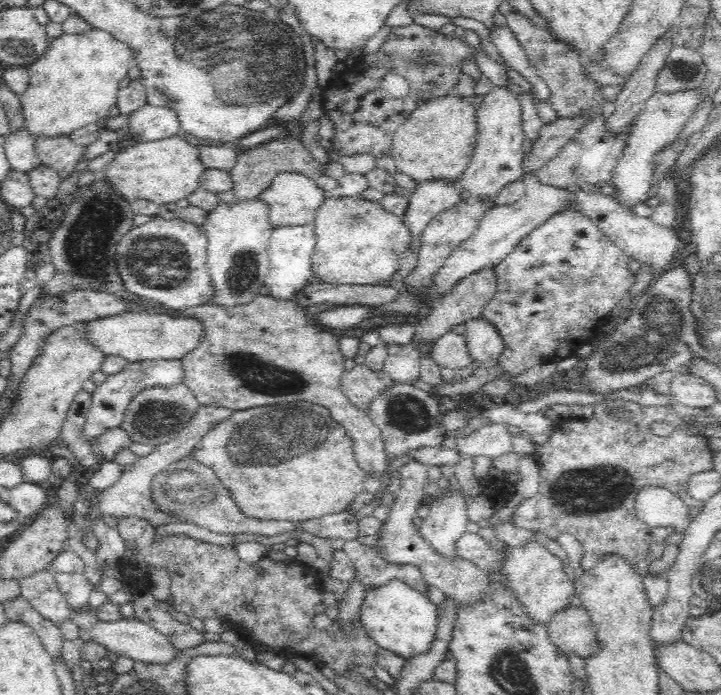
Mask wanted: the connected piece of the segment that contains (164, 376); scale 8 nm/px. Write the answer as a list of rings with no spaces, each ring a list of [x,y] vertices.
[[[154,359],[138,362],[129,362],[122,372],[112,374],[93,392],[93,402],[87,414],[87,424],[83,430],[85,440],[90,442],[102,437],[107,430],[118,428],[124,423],[124,416],[132,400],[146,388],[152,386],[174,386],[182,384],[184,380],[184,367],[180,359]]]

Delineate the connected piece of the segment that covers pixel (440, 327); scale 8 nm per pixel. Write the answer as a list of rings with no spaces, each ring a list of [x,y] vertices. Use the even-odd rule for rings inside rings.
[[[488,267],[480,270],[479,273],[467,276],[453,286],[453,290],[440,297],[434,304],[430,316],[426,320],[416,323],[416,336],[412,340],[412,345],[419,347],[422,341],[438,340],[444,333],[452,328],[452,325],[462,324],[473,318],[480,317],[484,306],[496,294],[496,271],[494,267]]]

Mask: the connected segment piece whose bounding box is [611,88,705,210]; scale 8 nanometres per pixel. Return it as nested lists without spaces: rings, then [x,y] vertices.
[[[697,88],[692,90],[680,90],[674,94],[665,92],[654,92],[642,112],[634,118],[633,125],[629,130],[624,154],[614,170],[612,183],[617,187],[617,200],[627,208],[634,208],[636,204],[645,203],[648,200],[650,189],[653,185],[654,155],[662,148],[672,144],[683,131],[684,125],[692,116],[703,99],[703,92]]]

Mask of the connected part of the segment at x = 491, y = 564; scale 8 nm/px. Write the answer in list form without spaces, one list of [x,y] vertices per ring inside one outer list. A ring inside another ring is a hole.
[[[466,532],[457,543],[458,556],[469,560],[482,570],[498,570],[505,562],[507,552],[493,550],[482,534]]]

